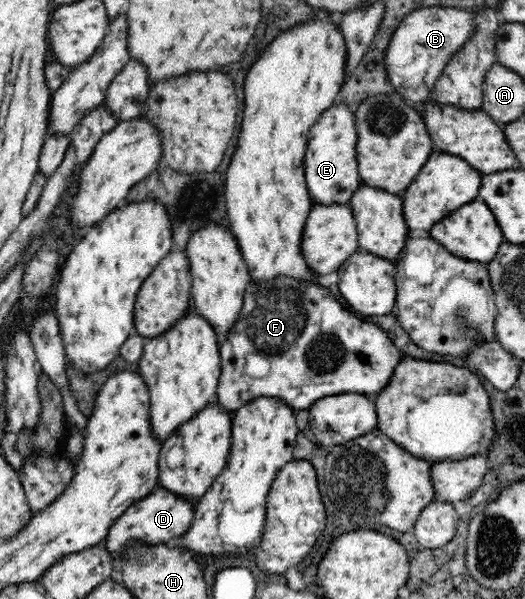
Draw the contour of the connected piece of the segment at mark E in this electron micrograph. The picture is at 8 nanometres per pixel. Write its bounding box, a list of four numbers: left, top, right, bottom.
[304,104,362,204]

